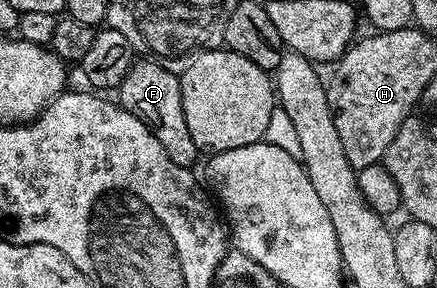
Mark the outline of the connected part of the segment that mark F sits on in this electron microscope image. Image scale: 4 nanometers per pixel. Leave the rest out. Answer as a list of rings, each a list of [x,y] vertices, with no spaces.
[[[151,59],[133,60],[126,79],[122,79],[118,87],[118,104],[148,130],[162,151],[170,155],[175,168],[191,170],[192,164],[202,157],[202,151],[194,139],[190,139],[190,127],[186,127],[186,115],[182,115],[180,78],[168,69],[171,68],[167,64]]]

